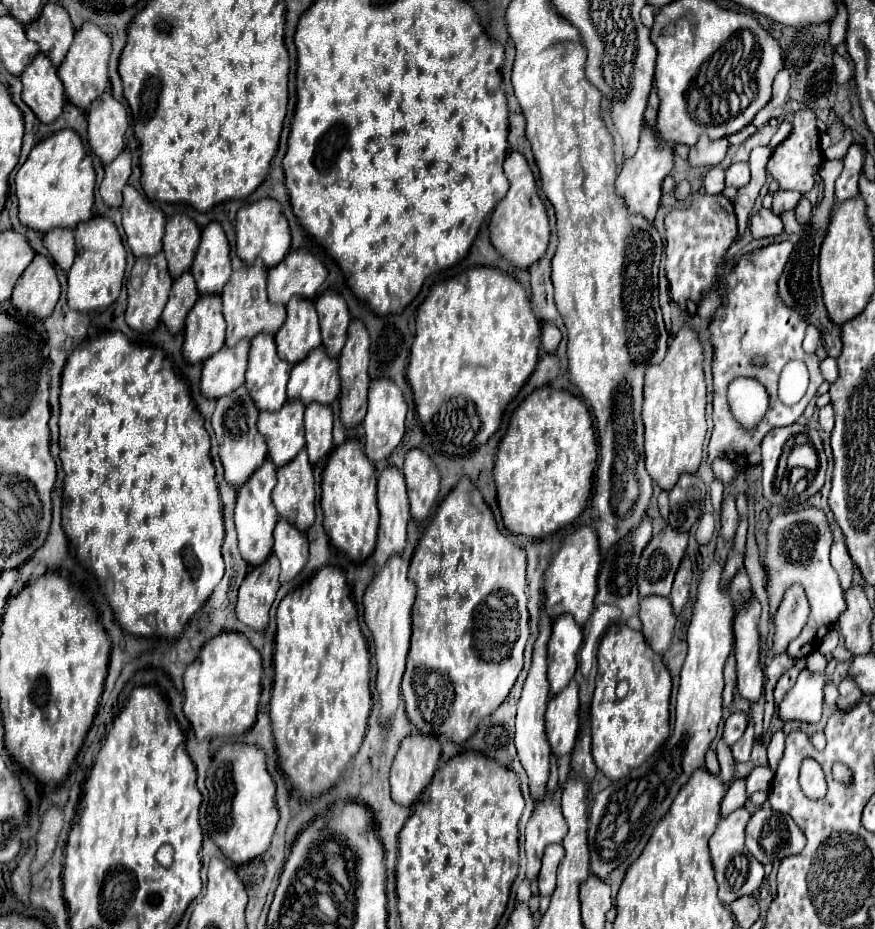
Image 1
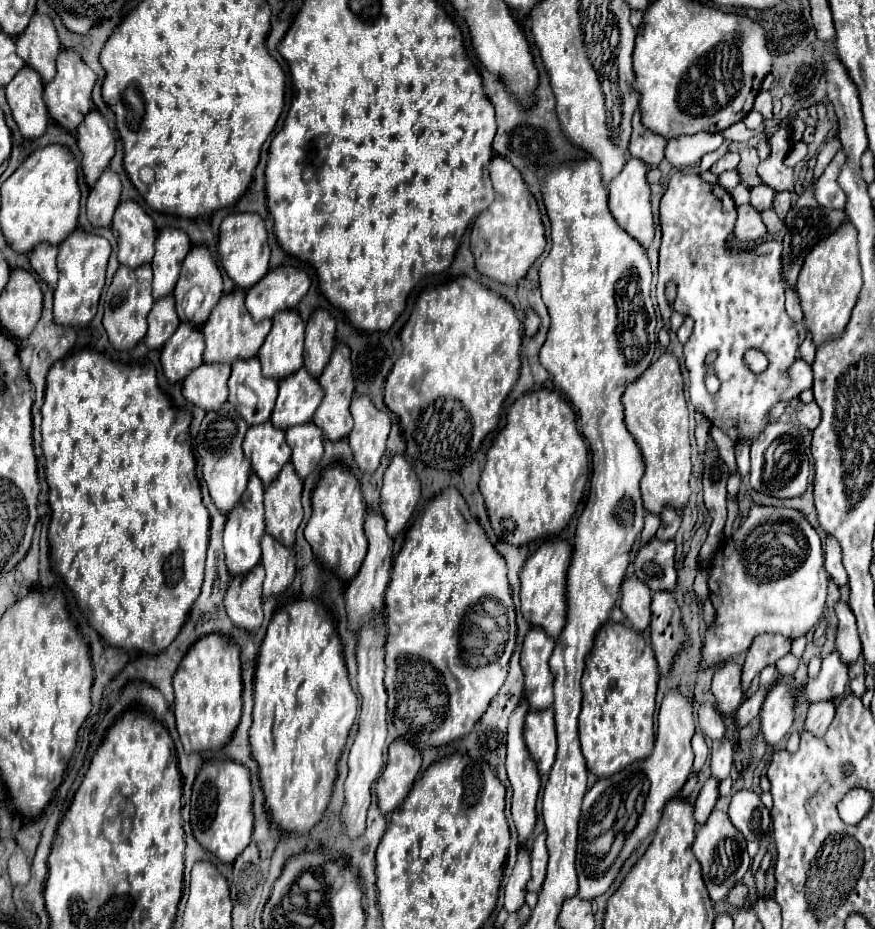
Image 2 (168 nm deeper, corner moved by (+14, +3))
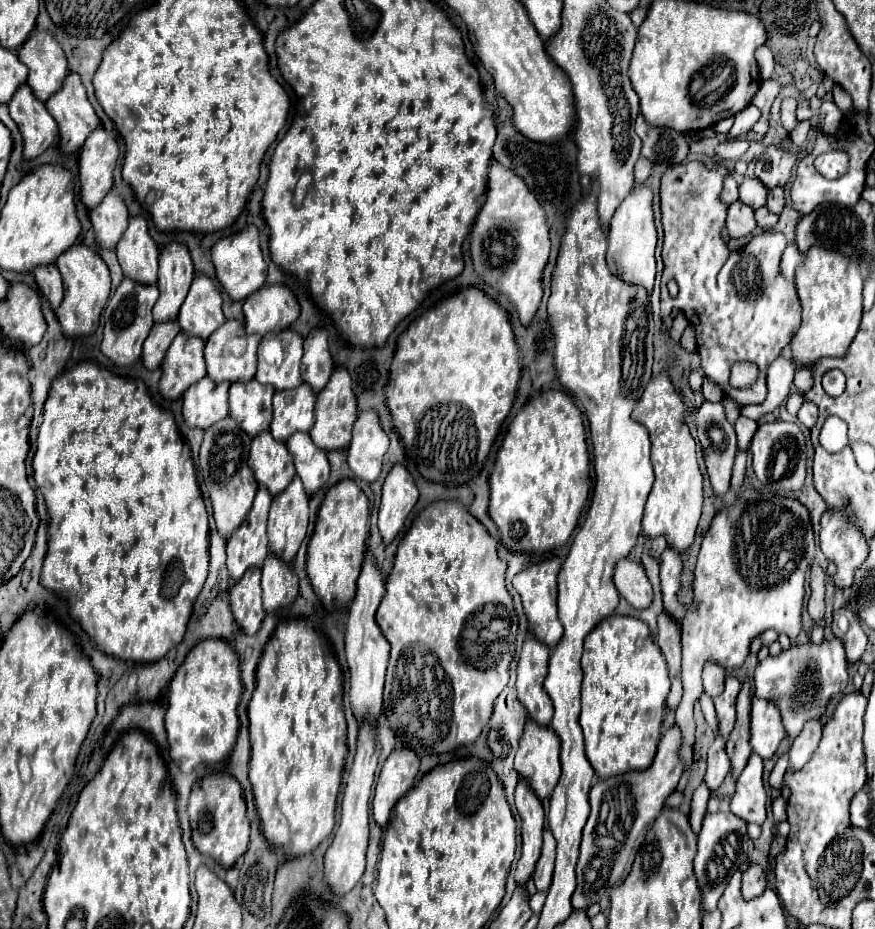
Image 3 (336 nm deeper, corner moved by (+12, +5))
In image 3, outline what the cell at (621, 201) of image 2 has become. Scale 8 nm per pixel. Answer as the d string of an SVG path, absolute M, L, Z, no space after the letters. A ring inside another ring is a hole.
M636 185L632 195L628 195L622 201L622 205L616 209L612 217L608 231L608 267L612 269L614 275L620 275L626 283L642 285L648 291L648 295L652 295L656 277L654 249L656 249L656 229L652 217L652 191L644 185Z

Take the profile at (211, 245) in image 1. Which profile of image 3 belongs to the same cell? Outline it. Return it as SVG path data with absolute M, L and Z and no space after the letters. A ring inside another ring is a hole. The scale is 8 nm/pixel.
M196 275L190 293L180 309L178 325L184 333L208 341L208 337L224 323L222 295L206 275Z

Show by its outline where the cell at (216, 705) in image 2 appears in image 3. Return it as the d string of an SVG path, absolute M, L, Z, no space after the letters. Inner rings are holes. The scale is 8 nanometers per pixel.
M204 639L200 641L178 667L174 679L170 681L170 697L166 711L166 733L170 745L170 757L180 765L182 773L194 771L200 763L220 763L226 759L236 743L238 735L238 713L236 707L240 703L242 683L240 683L240 667L234 649L224 639Z

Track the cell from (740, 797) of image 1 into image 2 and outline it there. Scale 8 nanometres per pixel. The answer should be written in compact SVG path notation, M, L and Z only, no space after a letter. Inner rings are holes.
M710 777L704 783L704 787L700 789L700 795L698 795L696 805L694 805L696 807L696 821L698 821L698 825L702 825L710 817L710 813L712 813L716 801L718 801L718 785L720 785L718 779Z

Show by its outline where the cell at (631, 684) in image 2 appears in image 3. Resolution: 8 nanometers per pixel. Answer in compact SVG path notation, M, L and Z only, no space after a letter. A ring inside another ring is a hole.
M610 615L584 639L582 715L586 757L600 779L648 769L660 739L664 701L670 691L666 663L648 625L636 617Z

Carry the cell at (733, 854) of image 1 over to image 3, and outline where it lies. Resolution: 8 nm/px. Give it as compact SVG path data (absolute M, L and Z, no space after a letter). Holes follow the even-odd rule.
M708 813L704 817L702 829L698 833L698 853L694 859L694 873L698 887L702 891L702 913L716 909L720 895L724 893L730 877L738 871L748 859L748 833L746 823L732 813Z

